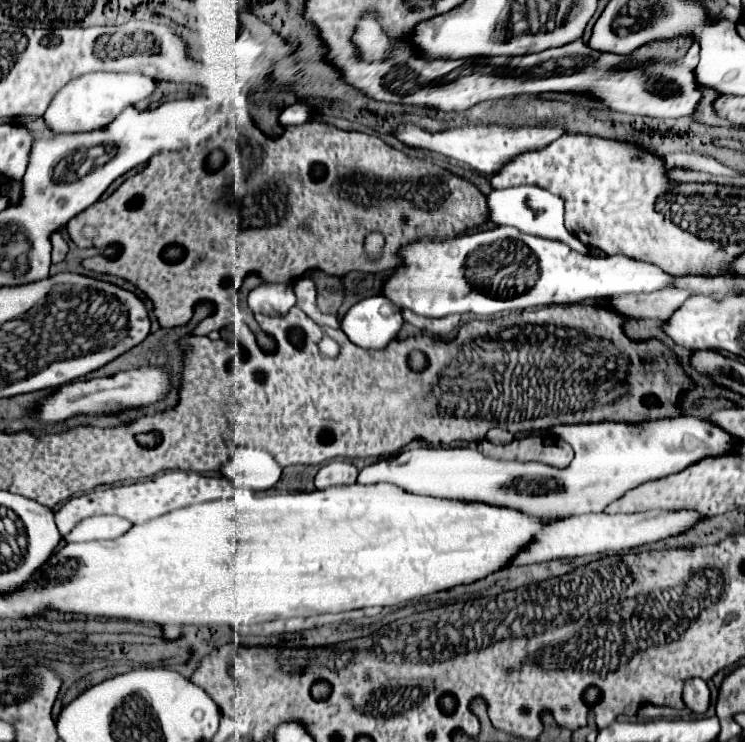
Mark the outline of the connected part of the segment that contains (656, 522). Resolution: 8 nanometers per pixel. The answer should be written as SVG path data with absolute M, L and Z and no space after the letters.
M645 511L633 515L607 515L607 513L591 513L567 517L563 521L549 523L543 531L531 537L531 541L509 561L509 565L533 565L549 559L567 559L567 557L583 557L605 551L621 551L647 543L661 541L669 535L679 535L689 529L695 521L699 521L699 513L685 511Z

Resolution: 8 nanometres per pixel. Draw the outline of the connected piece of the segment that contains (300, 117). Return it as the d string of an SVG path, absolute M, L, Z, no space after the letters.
M297 101L289 105L287 109L283 109L283 113L279 115L279 123L281 125L301 125L301 123L307 123L311 115L313 115L311 105L305 101Z

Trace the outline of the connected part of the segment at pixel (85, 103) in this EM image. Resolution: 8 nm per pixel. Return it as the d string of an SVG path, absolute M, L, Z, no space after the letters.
M95 71L73 79L67 87L61 87L55 97L51 99L47 113L43 115L47 125L57 133L81 133L81 131L95 131L109 125L109 121L119 115L119 109L127 105L135 105L137 101L149 97L155 91L153 79L141 73L105 73Z

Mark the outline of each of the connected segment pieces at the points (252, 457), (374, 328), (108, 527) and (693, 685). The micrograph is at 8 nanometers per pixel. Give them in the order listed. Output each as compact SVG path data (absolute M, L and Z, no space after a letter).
M235 447L227 463L221 467L221 473L231 479L235 487L247 491L271 489L279 481L281 471L283 469L267 451L247 447Z
M383 295L355 303L343 317L343 331L363 349L383 349L403 325L401 311Z
M93 515L79 521L67 535L65 541L93 541L93 539L115 539L123 535L131 523L117 515Z
M699 677L687 680L683 690L683 700L693 713L704 714L710 705L710 689L707 682Z

